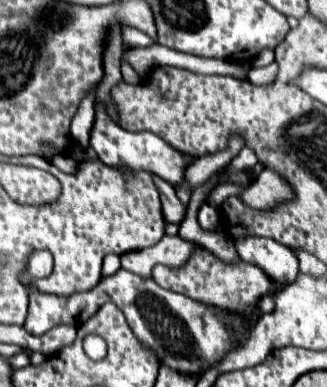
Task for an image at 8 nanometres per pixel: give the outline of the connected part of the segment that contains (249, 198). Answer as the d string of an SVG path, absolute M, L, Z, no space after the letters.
M264 169L260 179L256 181L256 185L250 185L240 197L250 207L268 209L270 205L276 205L276 203L282 203L282 201L290 199L292 189L288 189L288 183L284 183L284 179L280 179L280 175L276 175L270 169Z

